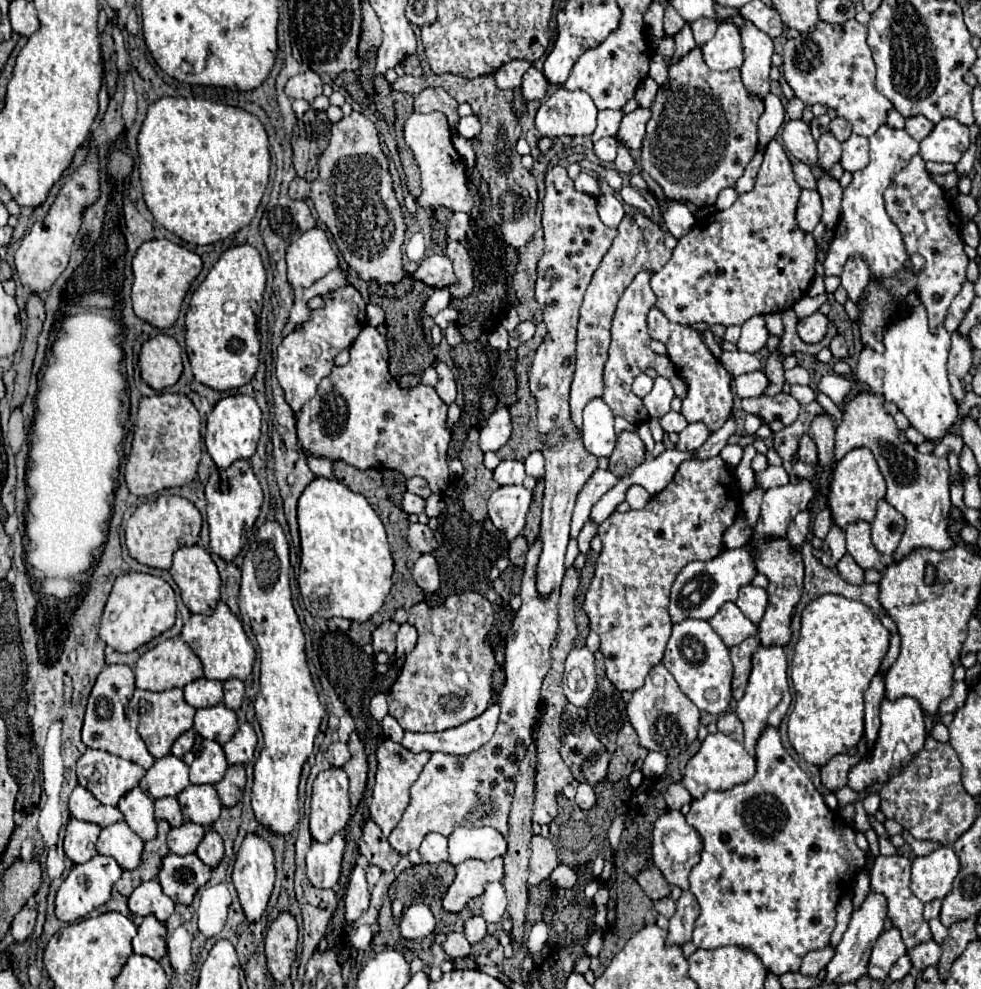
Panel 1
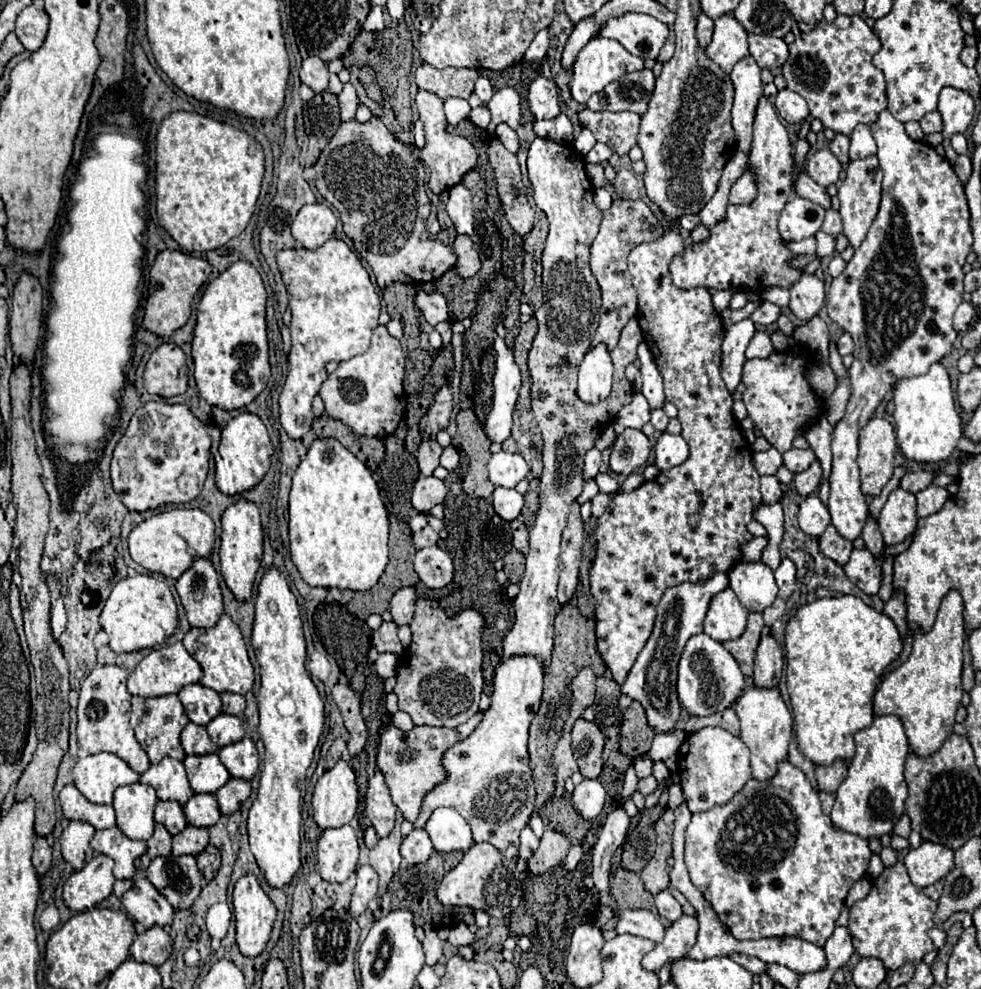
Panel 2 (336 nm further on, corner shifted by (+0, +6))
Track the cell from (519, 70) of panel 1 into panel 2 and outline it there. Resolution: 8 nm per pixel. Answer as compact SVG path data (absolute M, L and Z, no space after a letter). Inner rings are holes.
M541 30L535 40L531 42L531 46L527 48L525 52L525 62L535 62L535 60L543 60L545 54L547 54L547 48L549 48L549 36L547 36L547 30Z

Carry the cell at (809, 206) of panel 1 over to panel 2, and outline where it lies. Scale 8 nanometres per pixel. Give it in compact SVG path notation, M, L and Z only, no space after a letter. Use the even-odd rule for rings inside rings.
M793 196L781 212L779 234L787 242L809 238L821 230L823 216L825 210L819 204L805 200L801 196Z

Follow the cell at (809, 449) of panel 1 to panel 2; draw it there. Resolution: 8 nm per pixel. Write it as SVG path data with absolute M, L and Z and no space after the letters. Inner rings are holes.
M791 448L787 452L783 452L783 464L789 468L789 472L799 474L803 470L809 468L809 464L815 460L815 454L811 448L807 450L799 450L799 448Z

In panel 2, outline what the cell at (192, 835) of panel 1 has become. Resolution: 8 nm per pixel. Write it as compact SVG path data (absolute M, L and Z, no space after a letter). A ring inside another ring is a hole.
M187 826L183 832L173 836L173 856L181 856L181 854L197 856L199 852L205 850L207 844L209 844L207 828Z

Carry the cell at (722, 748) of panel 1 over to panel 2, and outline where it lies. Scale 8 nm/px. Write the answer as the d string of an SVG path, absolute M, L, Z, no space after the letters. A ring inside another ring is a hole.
M703 728L689 734L677 752L679 776L685 802L691 812L709 810L715 804L727 804L751 780L749 748L723 728Z

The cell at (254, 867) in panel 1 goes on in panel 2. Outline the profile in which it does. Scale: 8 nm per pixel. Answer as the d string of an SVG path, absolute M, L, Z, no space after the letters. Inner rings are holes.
M245 874L237 880L233 890L233 912L237 920L239 950L245 956L261 954L269 940L277 912L275 904L263 892L253 874Z

